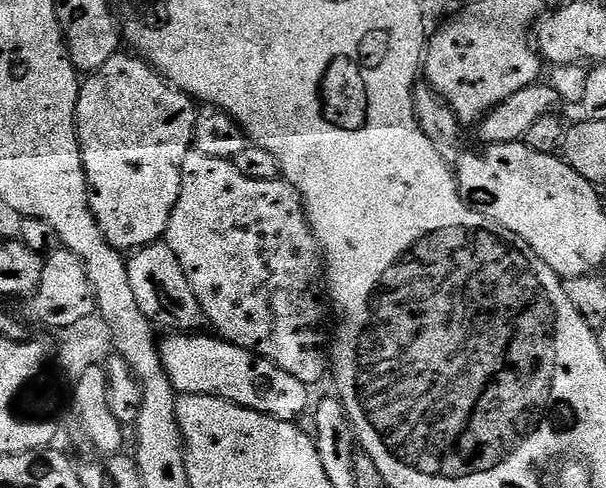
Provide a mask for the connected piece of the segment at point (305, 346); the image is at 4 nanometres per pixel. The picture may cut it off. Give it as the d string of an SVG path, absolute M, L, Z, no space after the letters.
M190 150L187 158L183 158L179 202L175 202L175 210L171 214L171 222L167 226L163 240L171 246L171 250L175 250L175 258L179 258L179 266L183 266L183 274L187 274L187 282L191 282L191 290L195 290L195 298L201 307L202 317L214 328L210 329L220 339L231 342L235 346L243 346L256 356L267 358L275 366L287 370L287 374L295 374L295 378L299 378L299 382L304 384L316 386L324 376L326 379L331 356L327 351L327 332L325 336L327 304L323 299L323 257L317 239L313 236L311 226L305 217L305 208L301 205L299 194L287 181L278 178L271 182L258 182L235 170L231 160L207 158L207 154Z

